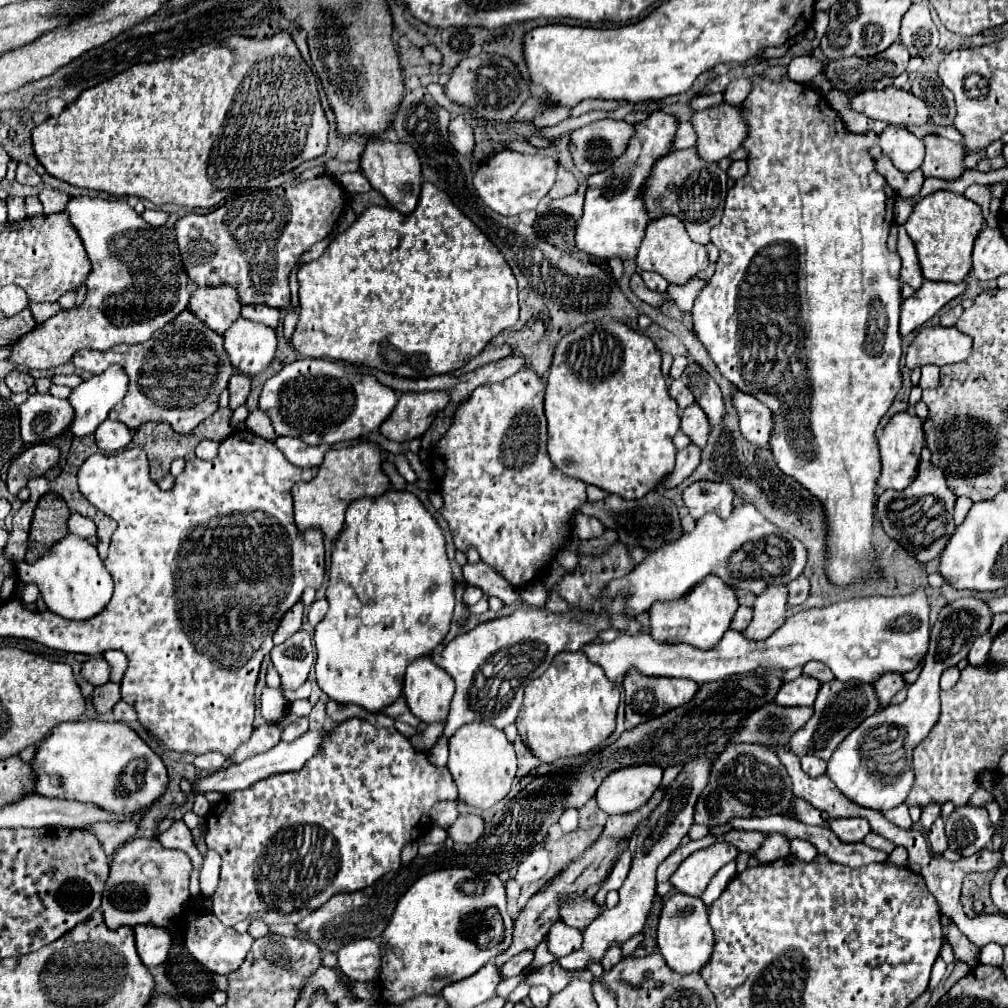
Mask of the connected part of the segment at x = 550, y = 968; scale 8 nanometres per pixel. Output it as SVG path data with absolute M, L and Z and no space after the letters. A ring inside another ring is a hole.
M551 962L551 964L545 964L539 970L535 970L527 982L529 982L529 986L543 984L555 994L555 992L561 992L565 988L565 984L569 984L573 978L575 978L573 972L561 970L557 962Z

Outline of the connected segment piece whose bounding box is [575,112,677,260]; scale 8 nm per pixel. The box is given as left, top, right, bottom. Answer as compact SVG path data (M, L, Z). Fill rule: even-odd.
M653 112L645 122L637 124L637 134L633 136L627 152L621 160L615 160L609 170L589 176L589 188L585 194L583 216L575 226L575 246L595 258L635 258L649 224L645 204L639 198L639 190L651 172L657 158L665 156L673 144L677 132L677 120L665 112Z

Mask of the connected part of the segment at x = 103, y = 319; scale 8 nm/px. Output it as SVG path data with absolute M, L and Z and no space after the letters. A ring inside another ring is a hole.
M77 196L67 202L65 212L69 214L69 222L77 230L93 266L85 280L87 296L81 306L57 312L55 316L45 320L39 328L35 328L33 332L17 340L13 346L9 346L11 356L7 358L7 362L25 366L29 370L57 368L69 362L73 354L81 348L109 350L111 346L121 344L121 342L125 344L145 342L153 336L153 332L157 332L159 328L175 320L187 308L189 296L191 296L191 292L187 290L189 278L183 270L183 262L179 256L173 230L165 226L147 224L127 202L111 202L111 200L101 200L101 198Z

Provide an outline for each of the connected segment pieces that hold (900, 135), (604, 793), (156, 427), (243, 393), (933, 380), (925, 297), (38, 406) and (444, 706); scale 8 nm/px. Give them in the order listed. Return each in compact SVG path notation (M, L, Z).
M887 126L881 132L879 146L883 148L885 156L889 156L893 166L901 172L917 170L925 156L923 140L903 126Z
M651 764L629 766L611 772L603 780L601 788L597 788L597 804L609 816L633 812L653 796L661 784L661 778L663 770Z
M143 424L139 430L135 430L133 440L129 446L139 446L147 452L149 464L151 464L151 480L161 480L165 474L169 474L169 466L175 458L187 458L189 454L193 454L195 446L203 440L209 438L209 428L205 424L201 424L199 428L195 428L189 434L177 434L173 432L173 428L169 428L169 424Z
M233 374L229 378L229 408L235 410L239 408L241 404L245 404L247 396L249 396L249 390L251 390L251 378L249 376L241 376L241 374Z
M927 364L921 368L921 388L933 388L937 386L939 382L939 366L933 366L933 364Z
M925 280L913 296L905 298L901 304L901 336L923 326L931 320L947 302L961 296L967 290L965 282L949 284L949 282L929 282Z
M33 394L19 406L21 438L25 444L39 444L53 440L69 428L73 420L73 406L69 400L51 394Z
M429 656L415 660L405 672L403 698L413 716L425 724L447 720L453 692L453 678L435 666Z

